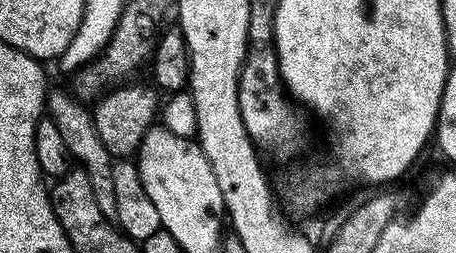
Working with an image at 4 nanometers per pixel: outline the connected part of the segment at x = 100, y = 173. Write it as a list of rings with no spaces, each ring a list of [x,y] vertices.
[[[51,88],[46,94],[45,112],[56,123],[60,135],[64,138],[71,158],[88,175],[88,183],[92,183],[92,195],[96,195],[96,207],[104,211],[109,221],[116,222],[116,194],[112,188],[112,167],[115,158],[110,156],[108,147],[100,143],[100,135],[96,135],[96,123],[93,112],[74,96],[73,92]]]

